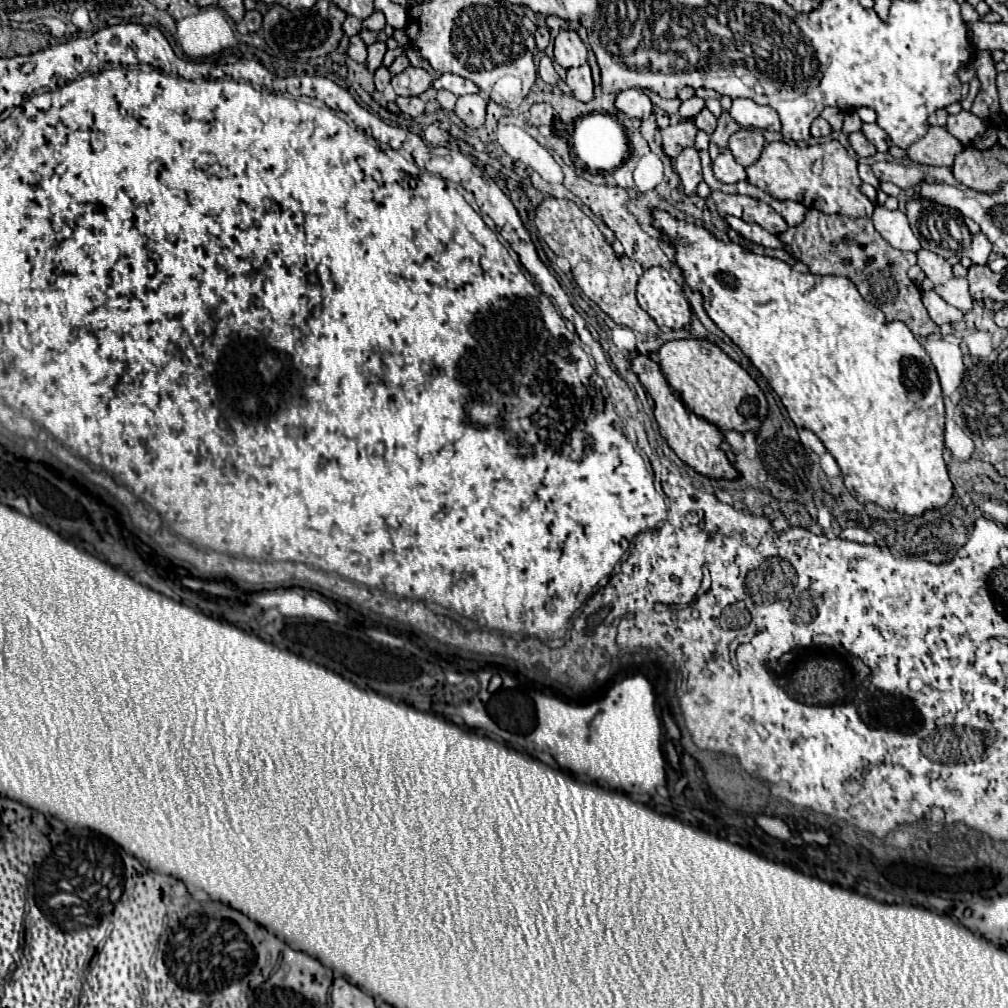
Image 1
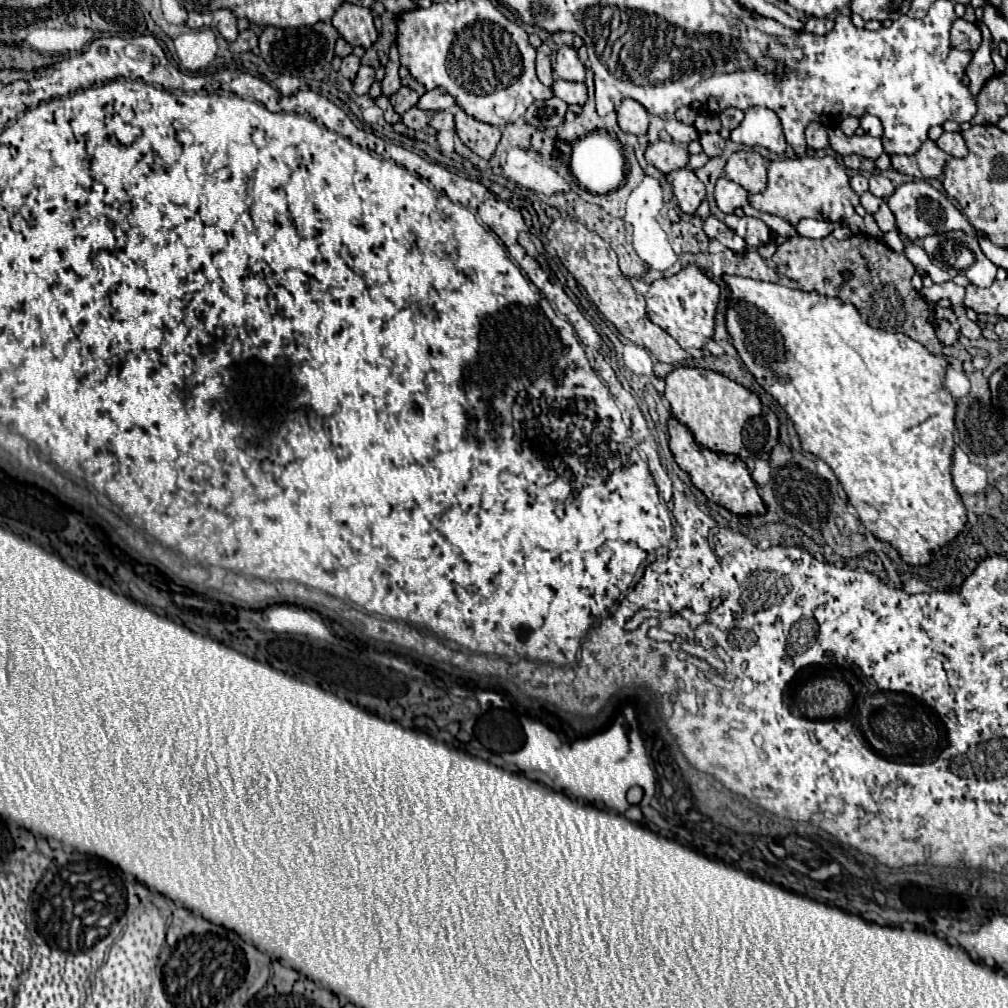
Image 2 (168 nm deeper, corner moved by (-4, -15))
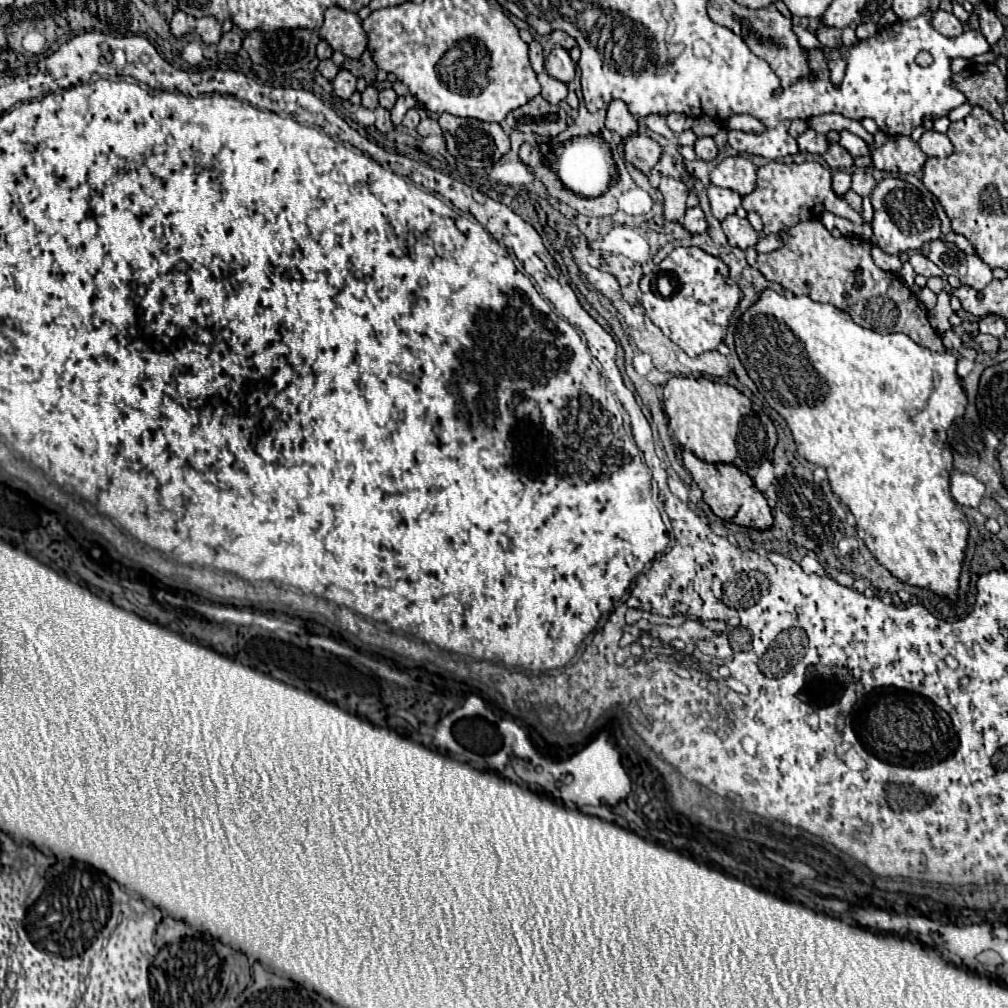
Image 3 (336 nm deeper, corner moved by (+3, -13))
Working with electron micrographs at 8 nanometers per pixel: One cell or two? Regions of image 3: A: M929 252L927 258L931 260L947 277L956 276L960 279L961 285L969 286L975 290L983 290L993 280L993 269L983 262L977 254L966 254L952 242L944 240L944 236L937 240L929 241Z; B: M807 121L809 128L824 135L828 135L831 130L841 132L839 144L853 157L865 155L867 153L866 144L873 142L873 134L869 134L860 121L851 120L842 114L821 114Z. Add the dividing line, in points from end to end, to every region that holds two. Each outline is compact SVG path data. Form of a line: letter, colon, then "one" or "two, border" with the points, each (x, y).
A: one
B: two, border (840, 131), (843, 129), (850, 131), (865, 144)

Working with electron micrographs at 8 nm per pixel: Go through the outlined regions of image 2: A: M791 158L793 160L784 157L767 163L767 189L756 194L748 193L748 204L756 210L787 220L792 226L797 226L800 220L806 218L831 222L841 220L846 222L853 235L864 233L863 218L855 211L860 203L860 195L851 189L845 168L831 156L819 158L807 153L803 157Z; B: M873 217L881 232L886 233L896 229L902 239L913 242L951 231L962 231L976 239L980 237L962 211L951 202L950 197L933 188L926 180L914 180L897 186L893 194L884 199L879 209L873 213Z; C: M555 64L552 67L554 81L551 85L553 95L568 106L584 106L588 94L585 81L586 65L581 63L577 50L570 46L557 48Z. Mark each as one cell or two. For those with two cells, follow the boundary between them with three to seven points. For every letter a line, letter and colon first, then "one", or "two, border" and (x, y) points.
A: one
B: two, border (884, 201), (893, 214), (895, 228)
C: two, border (555, 78), (569, 81), (583, 82)

